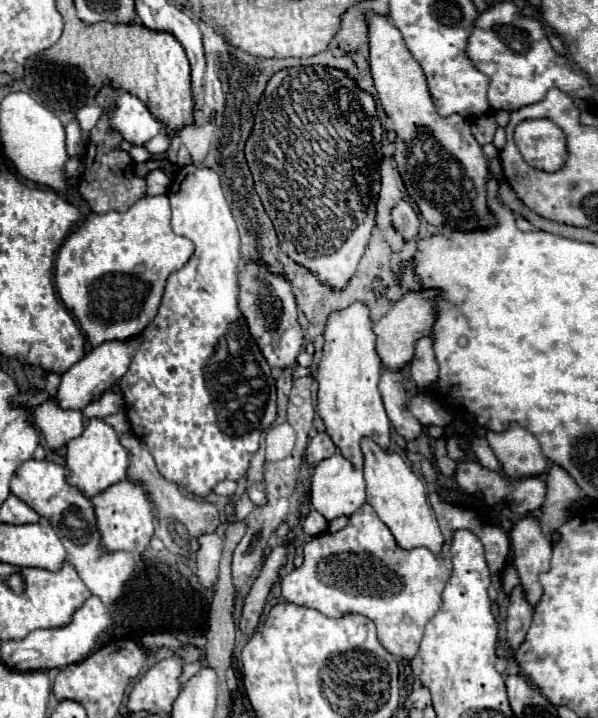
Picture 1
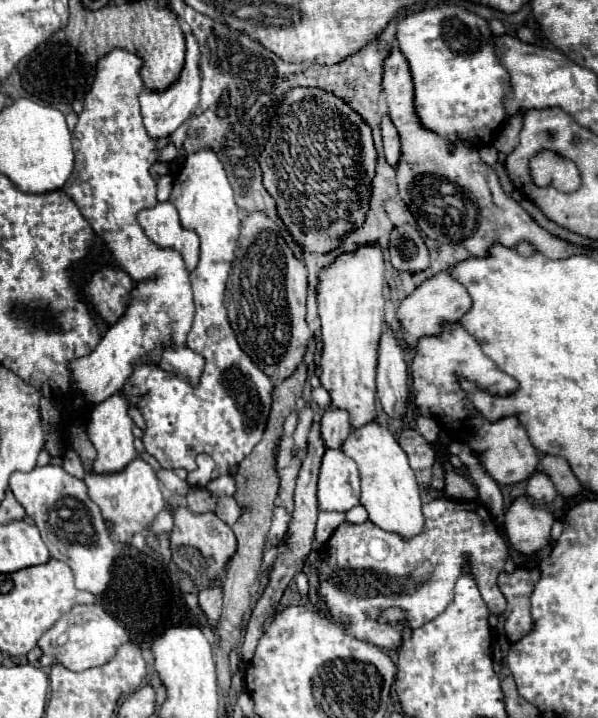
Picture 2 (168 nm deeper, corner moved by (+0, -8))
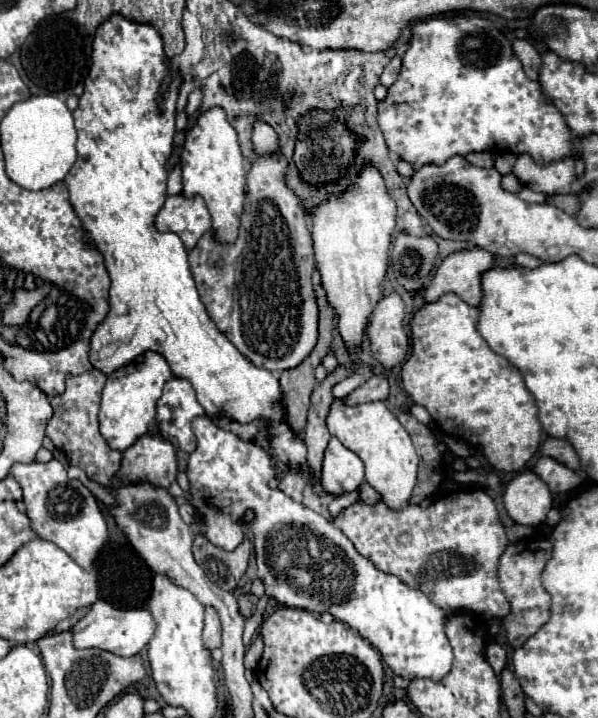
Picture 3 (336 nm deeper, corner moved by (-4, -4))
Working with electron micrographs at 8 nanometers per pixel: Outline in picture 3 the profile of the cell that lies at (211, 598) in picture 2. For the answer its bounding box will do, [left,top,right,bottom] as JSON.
[203,607,221,651]

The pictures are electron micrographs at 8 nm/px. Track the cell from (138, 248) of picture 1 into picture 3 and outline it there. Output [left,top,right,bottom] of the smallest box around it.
[155,195,211,249]

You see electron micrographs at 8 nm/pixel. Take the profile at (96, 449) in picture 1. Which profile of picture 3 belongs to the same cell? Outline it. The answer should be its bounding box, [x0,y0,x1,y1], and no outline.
[99,351,173,451]

